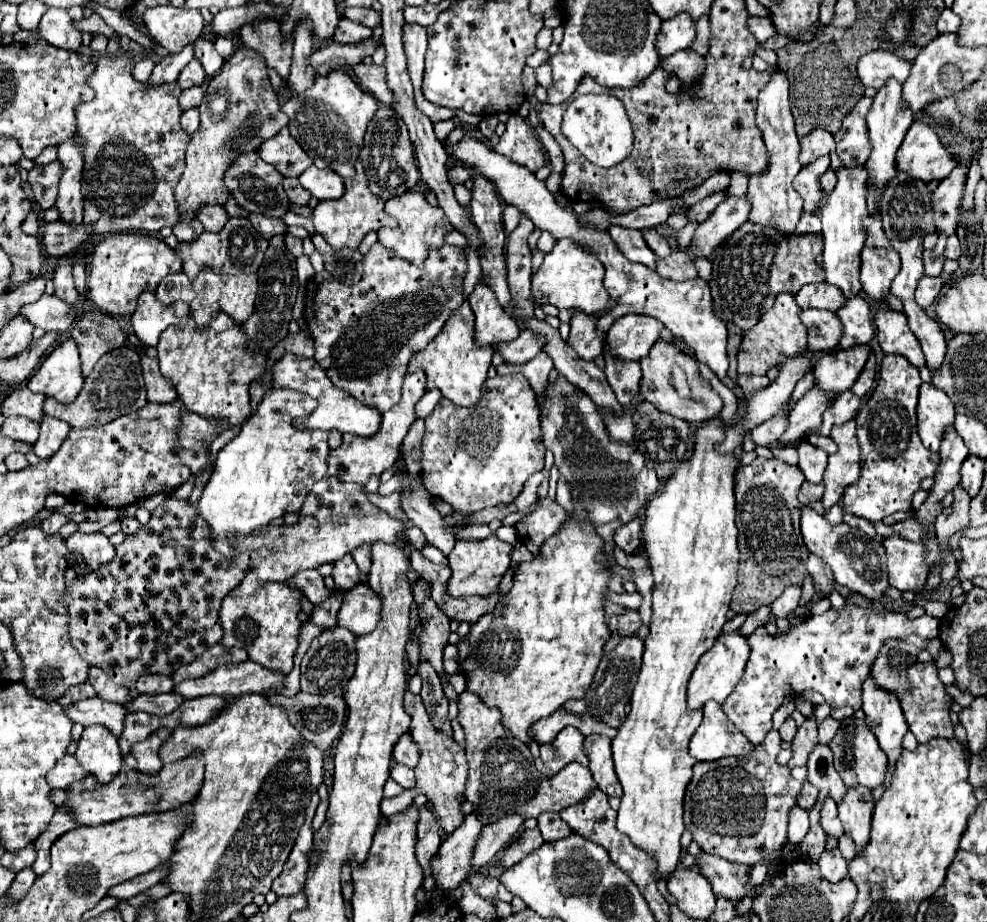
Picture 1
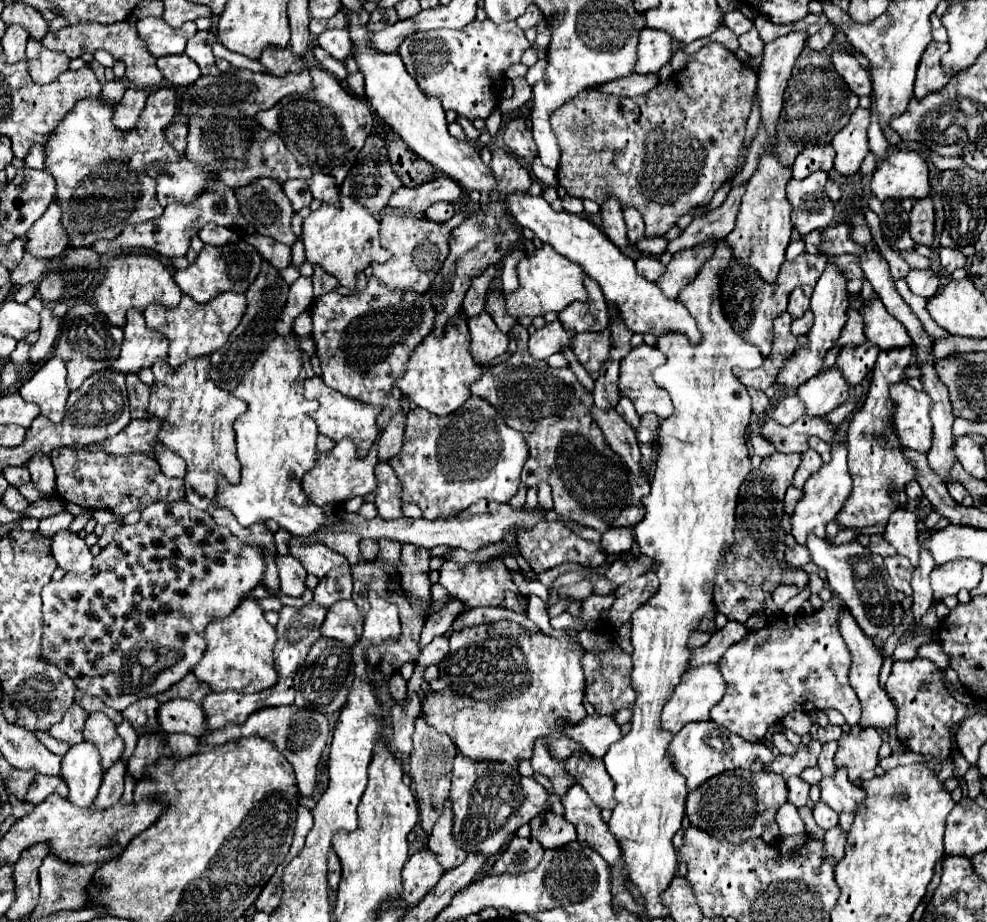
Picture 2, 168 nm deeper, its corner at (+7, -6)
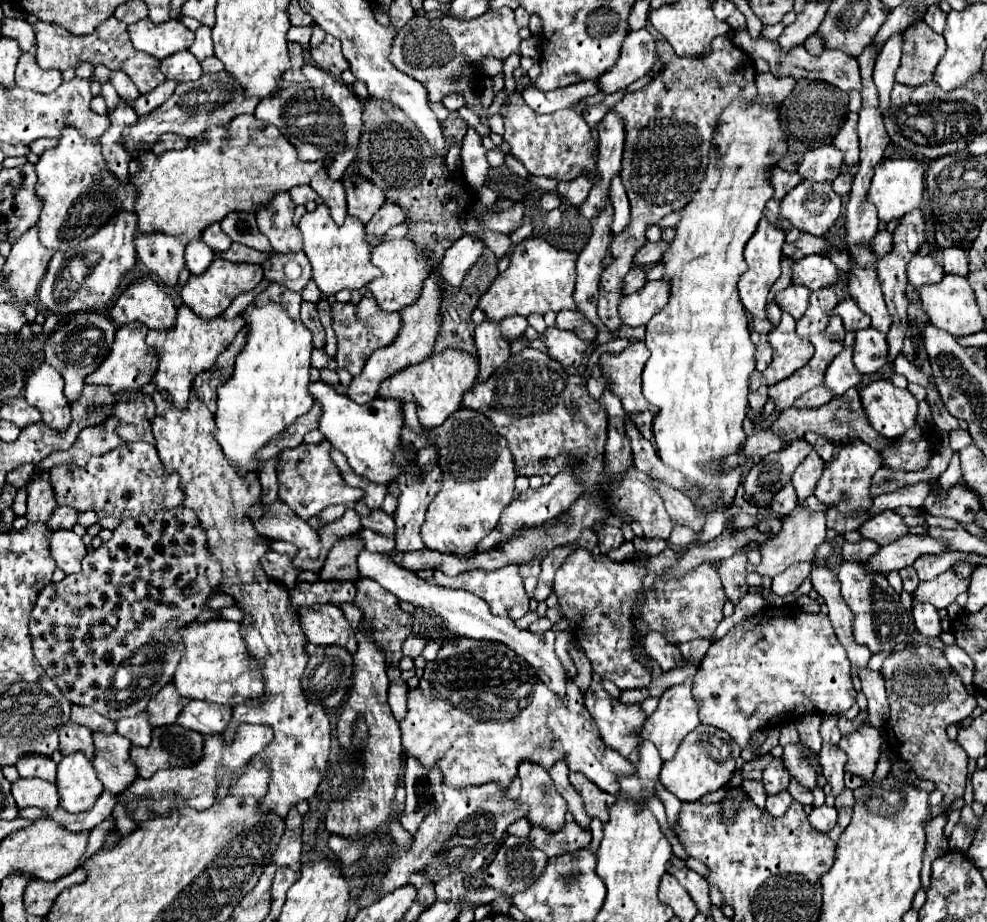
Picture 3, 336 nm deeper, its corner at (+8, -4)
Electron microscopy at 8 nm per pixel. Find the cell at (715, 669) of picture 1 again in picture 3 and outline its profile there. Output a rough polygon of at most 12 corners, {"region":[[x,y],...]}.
{"region":[[692,678],[668,688],[642,728],[662,762],[698,724]]}

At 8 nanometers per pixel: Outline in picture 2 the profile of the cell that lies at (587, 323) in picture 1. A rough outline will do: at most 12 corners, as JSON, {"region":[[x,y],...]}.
{"region":[[587,276],[589,300],[559,314],[565,330],[601,332],[609,310],[599,284]]}

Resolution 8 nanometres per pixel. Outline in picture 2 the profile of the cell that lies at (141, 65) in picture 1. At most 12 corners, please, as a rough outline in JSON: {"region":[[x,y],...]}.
{"region":[[125,80],[103,84],[103,96],[109,104],[117,104],[127,90]]}

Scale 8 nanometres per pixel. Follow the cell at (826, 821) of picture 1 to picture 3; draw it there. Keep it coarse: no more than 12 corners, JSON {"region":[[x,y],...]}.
{"region":[[818,806],[810,812],[810,826],[830,832],[836,808]]}

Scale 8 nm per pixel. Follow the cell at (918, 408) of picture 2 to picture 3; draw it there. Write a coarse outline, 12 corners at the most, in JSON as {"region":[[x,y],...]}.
{"region":[[890,380],[858,390],[868,422],[894,440],[916,426],[916,398]]}

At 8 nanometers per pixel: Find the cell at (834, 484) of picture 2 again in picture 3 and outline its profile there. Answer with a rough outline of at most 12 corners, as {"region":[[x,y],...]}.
{"region":[[800,510],[758,546],[758,574],[774,578],[812,562],[826,514]]}

